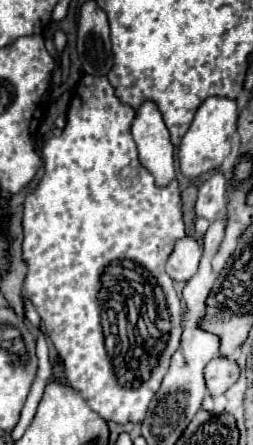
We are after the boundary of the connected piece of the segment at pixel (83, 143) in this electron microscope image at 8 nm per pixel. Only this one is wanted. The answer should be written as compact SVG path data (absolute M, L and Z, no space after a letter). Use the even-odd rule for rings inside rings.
M83 74L61 136L53 136L43 146L45 174L27 194L23 210L23 256L27 264L23 294L31 300L61 354L69 384L83 394L99 416L119 424L145 420L149 402L181 342L183 328L181 298L165 272L173 244L185 236L181 196L177 180L159 188L139 164L131 136L133 118L135 110L117 100L107 76ZM161 294L163 304L157 302Z

